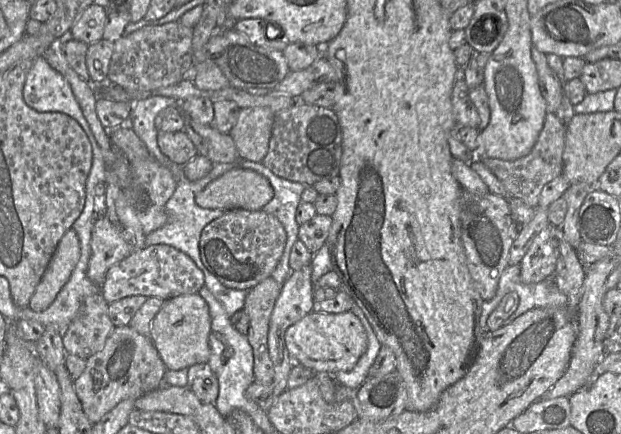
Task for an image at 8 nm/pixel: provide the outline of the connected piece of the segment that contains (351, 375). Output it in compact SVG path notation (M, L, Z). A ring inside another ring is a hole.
M354 300L351 311L360 319L367 332L368 346L352 370L337 372L332 376L338 383L357 391L369 377L369 370L378 356L382 344L379 342L366 316Z

